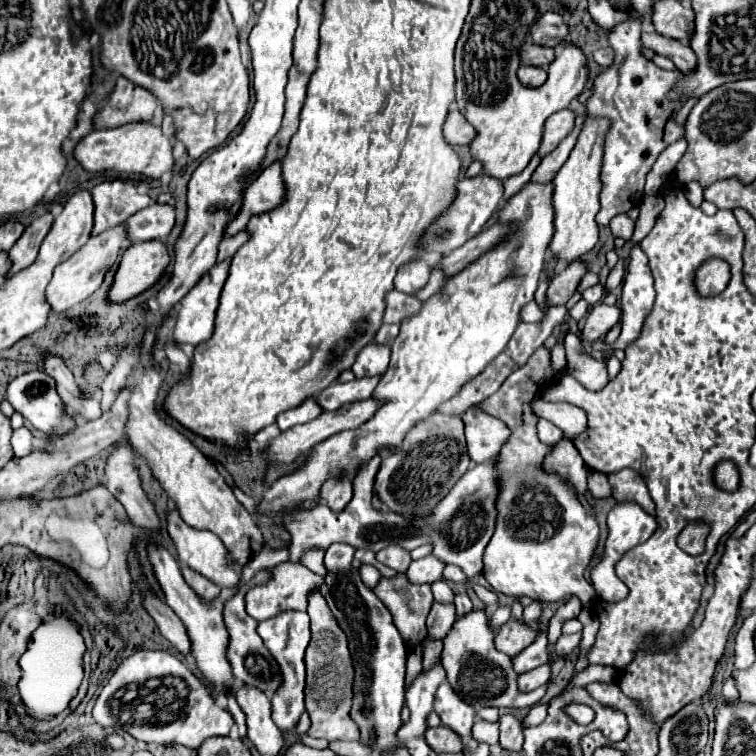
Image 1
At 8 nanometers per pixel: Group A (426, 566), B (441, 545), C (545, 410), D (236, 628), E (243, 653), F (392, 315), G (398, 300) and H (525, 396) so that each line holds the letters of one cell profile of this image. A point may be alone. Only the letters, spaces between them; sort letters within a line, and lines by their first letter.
A
B
C
D E
F G
H

